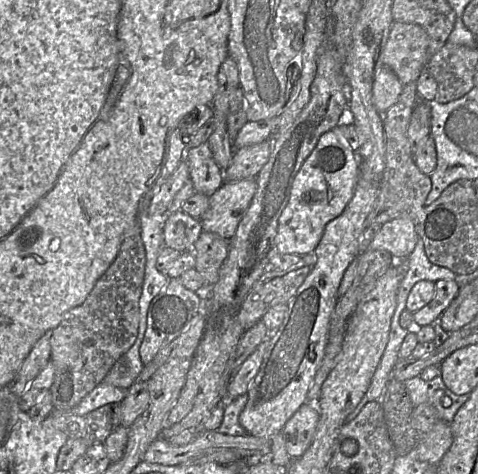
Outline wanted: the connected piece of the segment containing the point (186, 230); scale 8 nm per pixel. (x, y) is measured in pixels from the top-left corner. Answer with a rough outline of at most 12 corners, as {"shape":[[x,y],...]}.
{"shape":[[175,211],[164,225],[165,246],[191,251],[200,218]]}

